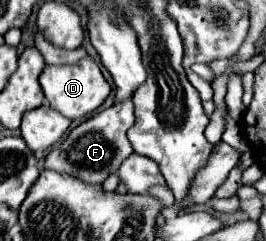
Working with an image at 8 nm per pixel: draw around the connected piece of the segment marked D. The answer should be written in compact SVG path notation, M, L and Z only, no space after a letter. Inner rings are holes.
M91 57L81 59L77 65L61 65L61 67L49 65L41 73L39 83L41 83L41 89L43 89L45 99L49 101L51 109L59 111L61 115L65 115L71 121L93 113L97 107L103 105L103 101L111 93L111 85L105 81L101 69L97 67L97 63Z

